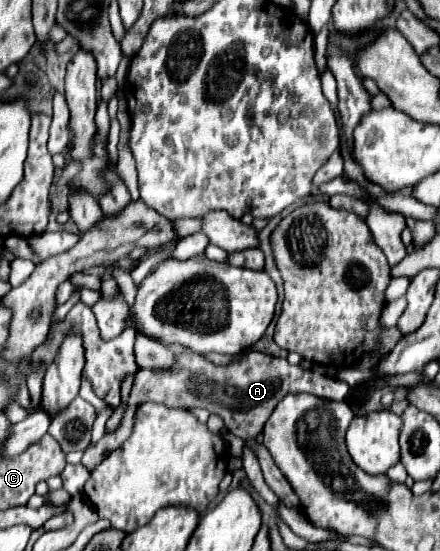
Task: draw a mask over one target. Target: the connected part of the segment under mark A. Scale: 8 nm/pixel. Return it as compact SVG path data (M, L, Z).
M250 351L240 361L234 361L230 365L214 365L202 355L196 353L180 353L176 355L176 363L168 369L140 369L134 377L134 385L130 391L130 399L126 403L126 411L122 415L120 425L116 431L106 433L98 443L92 443L82 457L82 465L86 469L94 469L106 455L110 455L114 449L118 449L128 437L130 427L134 421L134 407L144 401L162 403L166 407L178 407L178 409L194 409L202 407L210 413L216 413L230 433L240 437L242 441L256 439L262 433L262 427L266 419L270 417L270 411L278 405L278 401L288 393L306 391L312 395L322 395L324 399L346 399L350 391L344 389L344 383L330 379L318 371L306 371L302 367L290 365L286 359L272 357L266 353Z

